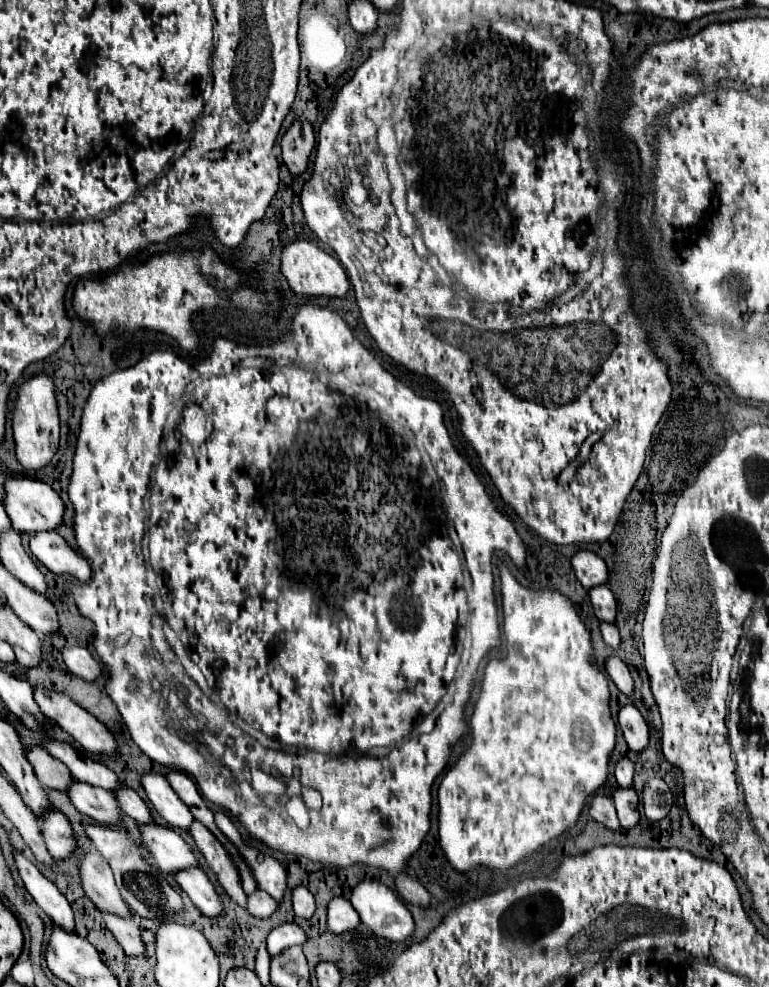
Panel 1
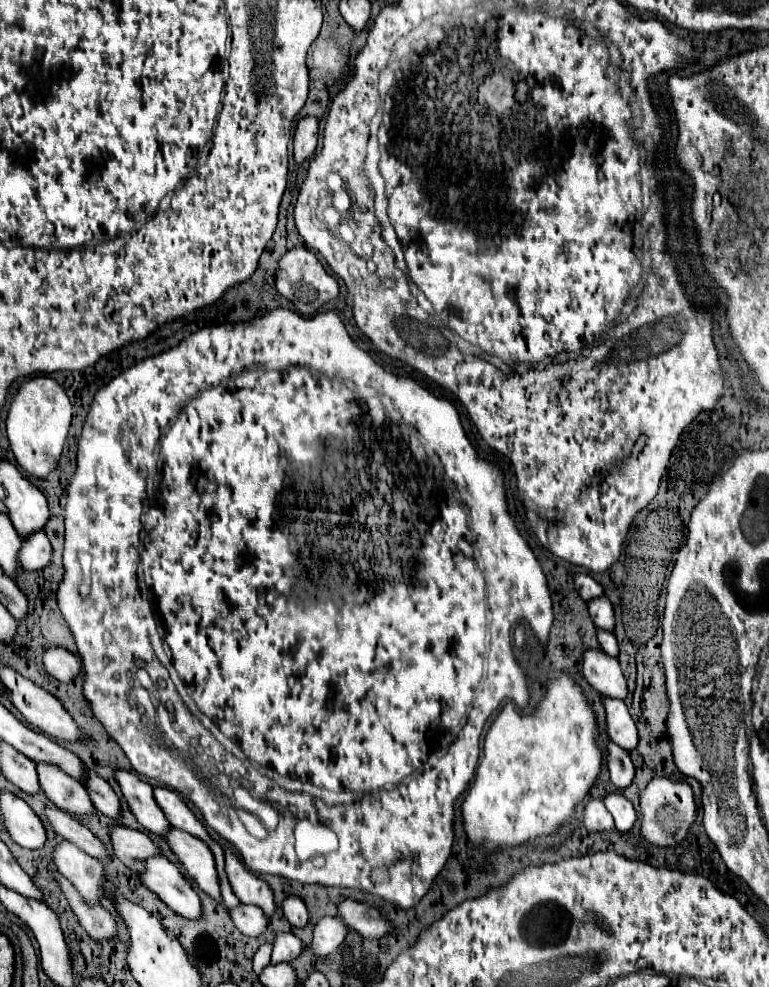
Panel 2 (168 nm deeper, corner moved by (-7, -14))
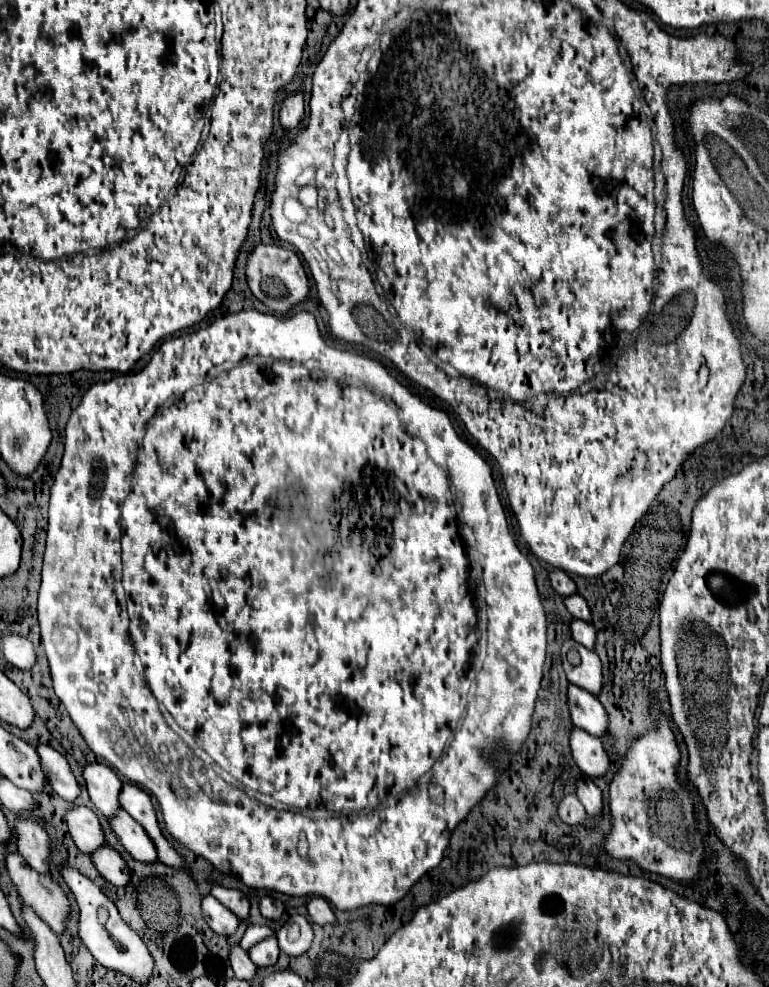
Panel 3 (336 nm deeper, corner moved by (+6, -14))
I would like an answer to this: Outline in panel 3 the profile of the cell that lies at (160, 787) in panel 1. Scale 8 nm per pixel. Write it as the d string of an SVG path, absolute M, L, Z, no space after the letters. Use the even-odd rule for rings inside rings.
M102 763L86 765L82 769L82 777L92 803L102 815L110 817L120 809L120 805L116 803L116 795L120 795L122 781L108 765L102 765Z

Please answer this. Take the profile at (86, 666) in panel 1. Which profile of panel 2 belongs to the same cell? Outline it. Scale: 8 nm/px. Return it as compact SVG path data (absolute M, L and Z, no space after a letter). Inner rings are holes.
M51 647L43 655L43 663L49 675L59 679L61 683L71 683L79 677L81 673L81 661L77 655L73 655L67 649L61 647Z

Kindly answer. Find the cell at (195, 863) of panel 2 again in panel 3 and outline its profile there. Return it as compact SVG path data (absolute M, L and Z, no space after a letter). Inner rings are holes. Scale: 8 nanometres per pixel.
M118 811L112 819L110 819L110 829L114 831L114 835L118 837L118 841L122 843L122 847L138 861L144 863L152 863L158 861L156 859L156 849L152 847L150 837L144 833L144 829L130 819L130 815L126 811Z

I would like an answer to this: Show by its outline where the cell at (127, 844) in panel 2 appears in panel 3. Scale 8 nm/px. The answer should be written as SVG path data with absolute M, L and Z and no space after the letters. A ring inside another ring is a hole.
M74 807L74 809L70 809L66 813L64 821L68 825L68 833L70 833L74 845L82 853L92 851L92 847L98 847L100 843L106 845L104 831L100 829L100 821L98 821L98 817L96 817L96 813L92 809Z

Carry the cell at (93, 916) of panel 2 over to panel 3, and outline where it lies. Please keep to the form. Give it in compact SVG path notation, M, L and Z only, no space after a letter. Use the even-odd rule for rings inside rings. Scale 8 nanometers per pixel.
M6 853L4 865L20 899L26 901L26 905L32 907L56 935L62 935L64 921L72 911L64 891L50 877L44 879L42 873L28 867L18 853Z

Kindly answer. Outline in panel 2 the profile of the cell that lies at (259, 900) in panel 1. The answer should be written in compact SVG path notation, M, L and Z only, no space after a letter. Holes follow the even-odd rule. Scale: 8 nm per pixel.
M239 905L231 909L231 917L237 929L249 937L259 937L269 925L267 915L257 905Z

